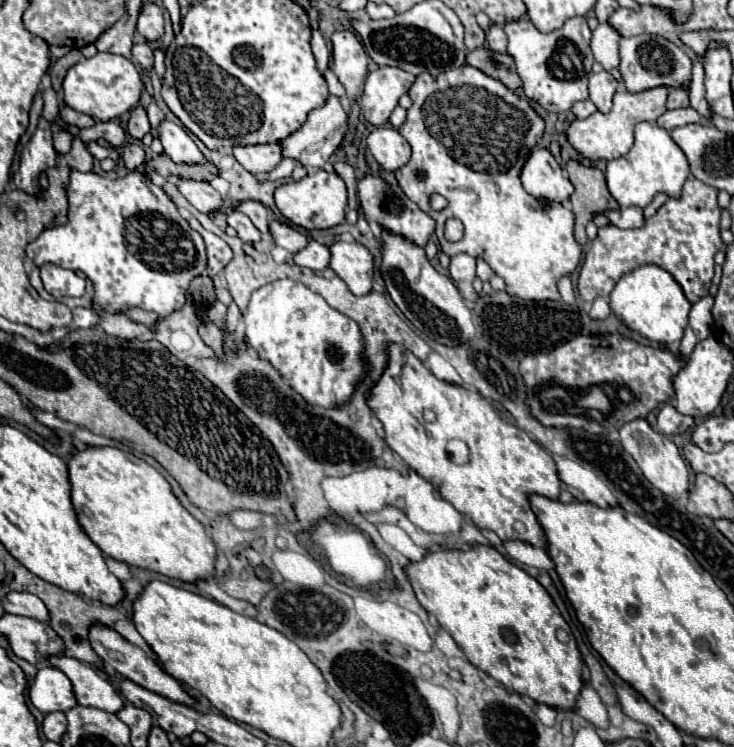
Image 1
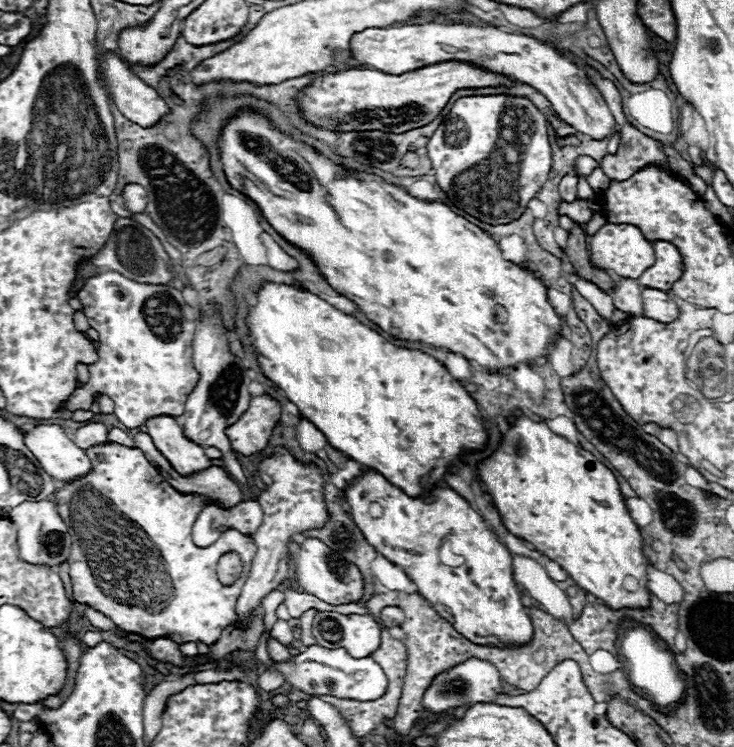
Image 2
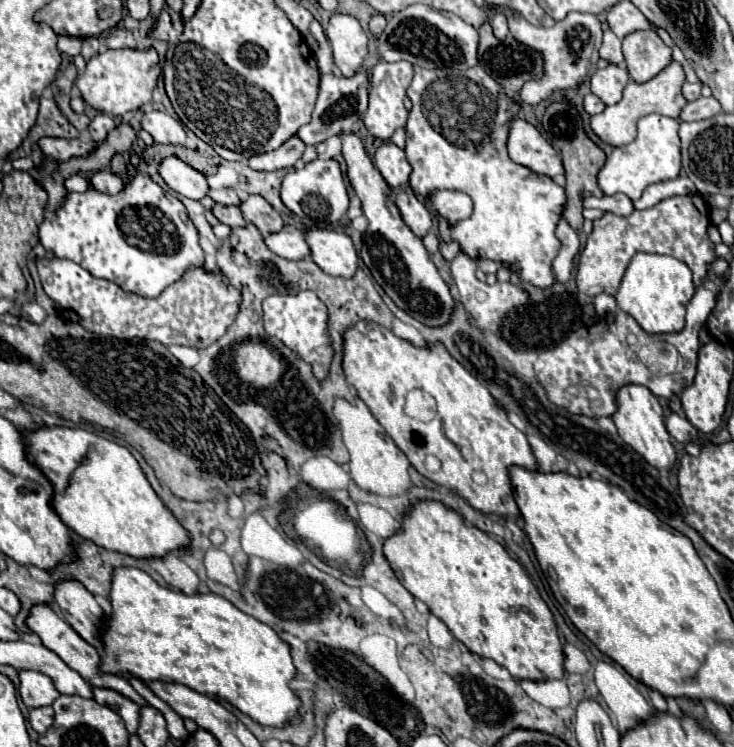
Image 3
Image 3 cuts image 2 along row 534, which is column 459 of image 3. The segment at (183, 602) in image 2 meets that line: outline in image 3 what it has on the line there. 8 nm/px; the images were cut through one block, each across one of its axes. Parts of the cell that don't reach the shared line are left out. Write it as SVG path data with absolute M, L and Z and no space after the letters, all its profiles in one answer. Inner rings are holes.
M480 66L468 68L466 72L456 72L452 68L414 68L414 80L408 86L408 98L412 100L412 110L408 114L404 150L412 166L410 186L414 194L428 196L434 190L458 190L466 192L474 202L474 212L466 220L450 224L444 218L438 218L440 238L444 242L458 242L460 250L474 260L486 258L512 266L522 282L542 290L552 288L556 282L552 260L562 246L556 238L556 226L564 212L566 194L564 188L560 188L554 180L548 180L548 176L536 176L534 172L528 172L528 168L520 168L520 164L510 160L506 152L506 140L510 122L514 118L508 116L508 110L514 102L506 96L504 88Z

